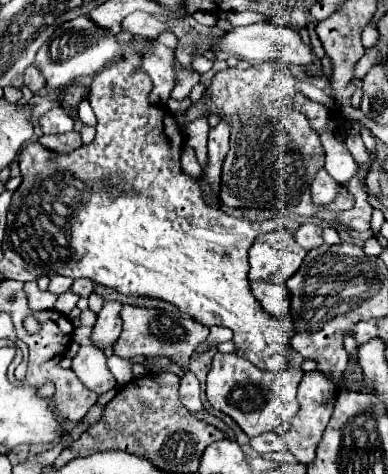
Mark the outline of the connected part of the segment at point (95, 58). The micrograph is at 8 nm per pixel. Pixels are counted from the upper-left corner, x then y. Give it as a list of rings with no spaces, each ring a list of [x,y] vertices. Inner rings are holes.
[[[78,16],[72,22],[66,22],[56,30],[56,38],[48,40],[36,54],[34,66],[40,68],[40,72],[46,78],[46,84],[54,90],[66,88],[70,82],[74,82],[80,76],[92,76],[100,72],[104,66],[112,64],[116,58],[120,58],[122,48],[116,42],[116,36],[100,30],[92,20],[86,16]]]

